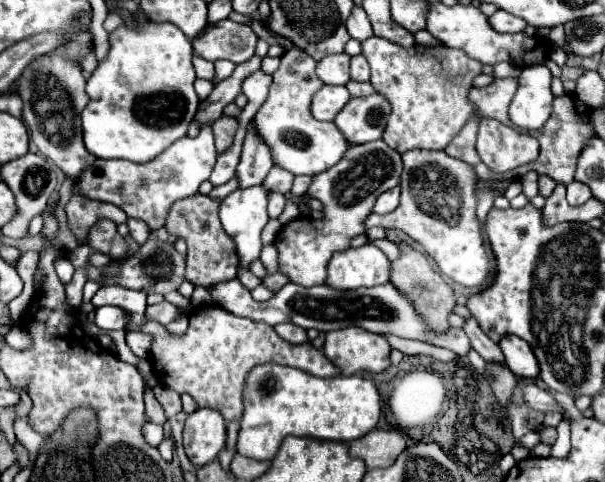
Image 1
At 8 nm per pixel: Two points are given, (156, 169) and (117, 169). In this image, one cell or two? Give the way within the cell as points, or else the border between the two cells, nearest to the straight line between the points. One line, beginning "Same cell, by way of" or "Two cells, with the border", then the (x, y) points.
Same cell, by way of (137, 173)

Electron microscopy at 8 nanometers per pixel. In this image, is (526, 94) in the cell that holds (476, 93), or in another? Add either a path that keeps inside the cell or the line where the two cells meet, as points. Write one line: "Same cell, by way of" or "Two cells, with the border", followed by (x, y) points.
Two cells, with the border (511, 125), (510, 118), (508, 115), (508, 109), (512, 97), (514, 97), (516, 81)

